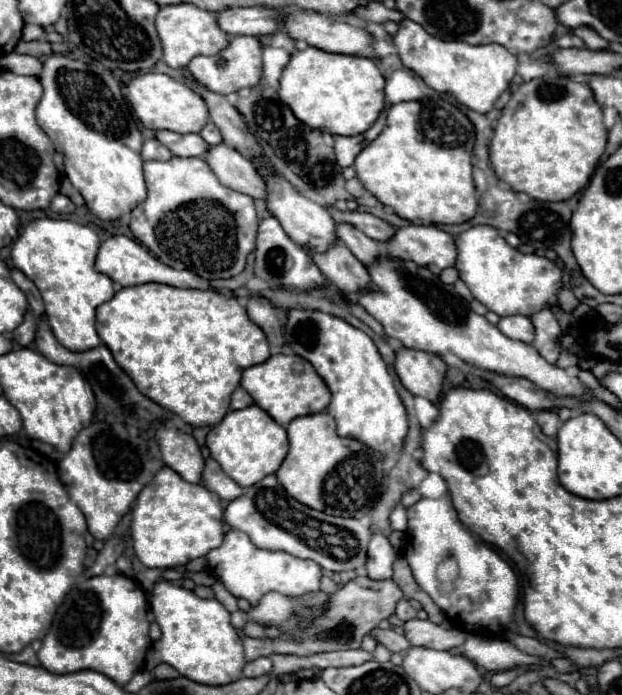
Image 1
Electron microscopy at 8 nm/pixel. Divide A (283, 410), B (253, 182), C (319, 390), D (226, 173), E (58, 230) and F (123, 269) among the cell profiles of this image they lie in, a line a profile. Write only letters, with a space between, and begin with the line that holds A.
A C
B D
E
F

